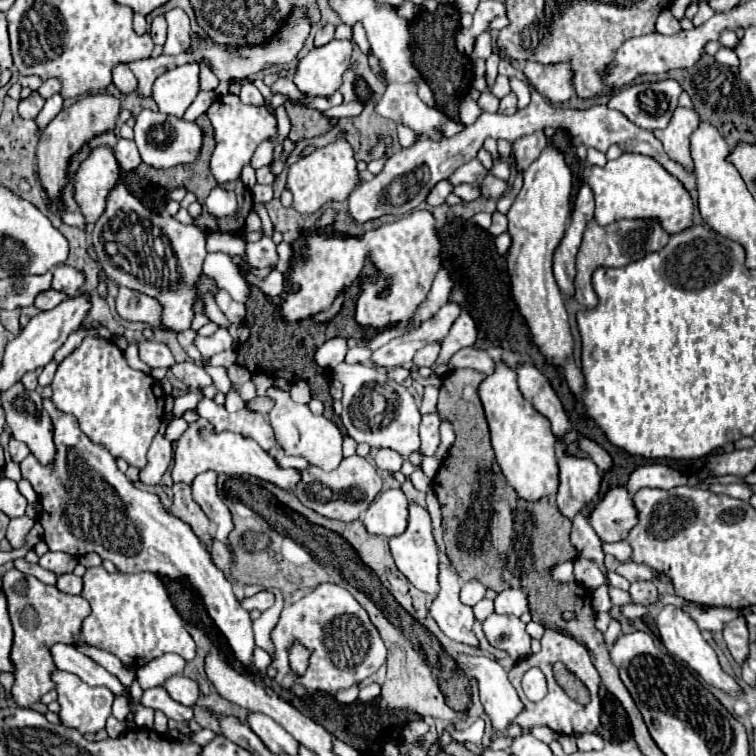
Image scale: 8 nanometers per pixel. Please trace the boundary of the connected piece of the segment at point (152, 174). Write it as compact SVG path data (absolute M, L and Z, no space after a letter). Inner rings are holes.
M200 115L196 119L196 123L204 129L204 145L200 151L200 157L190 163L190 165L178 165L178 167L170 167L170 169L154 169L148 165L140 165L136 169L136 173L140 177L146 177L154 183L158 183L164 189L176 189L176 187L186 187L188 191L192 191L200 203L206 201L208 193L218 185L214 175L210 173L210 155L214 151L214 129L212 123L208 119L208 115Z

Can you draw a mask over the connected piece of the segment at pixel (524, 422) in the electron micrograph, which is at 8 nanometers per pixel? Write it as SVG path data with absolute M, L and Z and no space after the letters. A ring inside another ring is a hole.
M496 361L494 373L480 383L478 395L490 427L492 449L506 481L522 499L534 501L554 495L558 487L554 435L550 429L550 421L522 397L516 379L518 375L512 367L508 367L504 361Z

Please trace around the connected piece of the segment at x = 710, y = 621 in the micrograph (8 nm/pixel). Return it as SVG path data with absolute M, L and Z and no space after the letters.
M682 605L682 611L686 611L700 629L708 629L708 631L722 631L726 623L742 615L740 609L730 609L730 607L702 609L696 605Z

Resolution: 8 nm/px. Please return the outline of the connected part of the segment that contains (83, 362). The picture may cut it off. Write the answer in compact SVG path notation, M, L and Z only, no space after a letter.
M84 337L82 345L58 365L52 391L52 403L62 413L74 415L80 431L92 443L102 445L116 459L126 459L128 465L138 469L146 465L146 451L164 415L164 391L152 375L130 369L124 353L112 341Z

